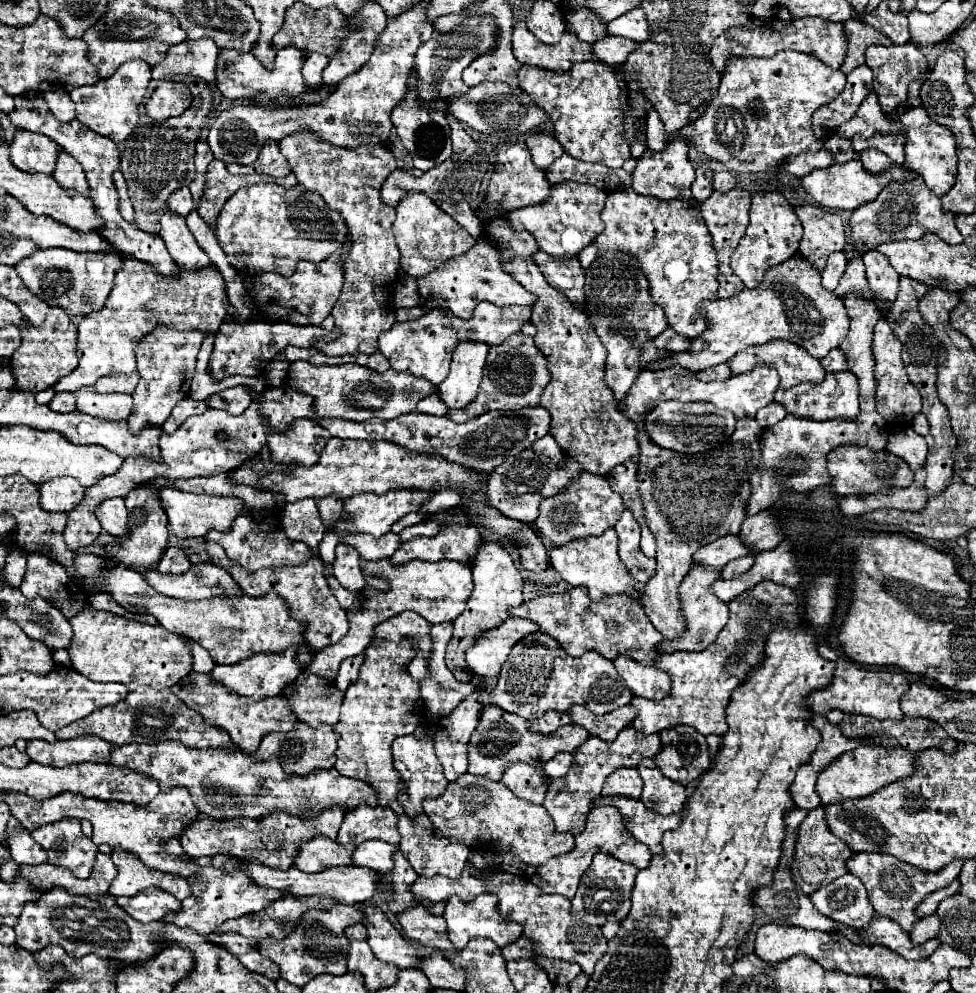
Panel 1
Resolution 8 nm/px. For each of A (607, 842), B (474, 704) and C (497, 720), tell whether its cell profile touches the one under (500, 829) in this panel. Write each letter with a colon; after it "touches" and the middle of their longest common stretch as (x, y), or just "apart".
A: touches (556, 855)
B: touches (457, 776)
C: touches (483, 776)

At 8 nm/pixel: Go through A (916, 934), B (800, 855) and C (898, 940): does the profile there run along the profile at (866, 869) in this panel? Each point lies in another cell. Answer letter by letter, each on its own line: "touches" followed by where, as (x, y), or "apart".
A: touches (912, 925)
B: touches (846, 861)
C: touches (892, 920)

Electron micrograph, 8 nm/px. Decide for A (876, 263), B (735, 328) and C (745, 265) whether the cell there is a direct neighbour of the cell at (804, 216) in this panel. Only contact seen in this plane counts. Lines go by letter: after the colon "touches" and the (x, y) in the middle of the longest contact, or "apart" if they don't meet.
A: apart
B: touches (808, 263)
C: touches (802, 228)

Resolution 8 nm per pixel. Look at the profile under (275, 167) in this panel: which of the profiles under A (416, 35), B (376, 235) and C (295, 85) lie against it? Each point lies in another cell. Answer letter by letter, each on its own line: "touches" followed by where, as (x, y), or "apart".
A: touches (256, 157)
B: touches (285, 156)
C: apart

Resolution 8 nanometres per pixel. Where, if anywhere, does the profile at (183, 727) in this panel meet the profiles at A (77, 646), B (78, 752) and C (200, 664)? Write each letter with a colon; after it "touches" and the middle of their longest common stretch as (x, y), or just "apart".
A: touches (148, 686)
B: touches (87, 735)
C: apart

